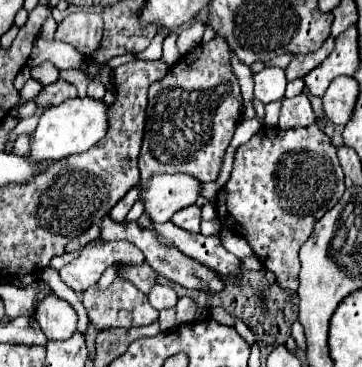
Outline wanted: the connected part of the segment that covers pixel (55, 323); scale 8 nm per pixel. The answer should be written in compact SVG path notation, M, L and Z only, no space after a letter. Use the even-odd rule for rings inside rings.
M46 297L40 301L34 319L38 321L40 329L44 331L48 341L64 341L70 339L76 331L78 315L70 303L60 297Z

